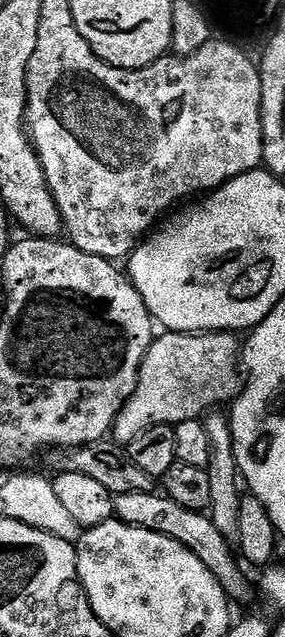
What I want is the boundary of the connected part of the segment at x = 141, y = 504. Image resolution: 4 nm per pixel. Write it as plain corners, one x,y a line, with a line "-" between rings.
131,493
114,498
113,513
123,523
129,523
132,527
151,529
155,533
163,533
163,537
177,539
187,549
191,549
191,553
195,553
195,557
199,557
199,561
203,561
203,565
207,565
207,569
215,573
219,585
234,604
245,603
252,597
253,591
249,588
249,579
241,572
242,564
230,540
225,539
223,533
219,533
219,529
215,529
212,519
206,512
183,509
183,505
175,505
175,501
171,501
164,493
152,495

